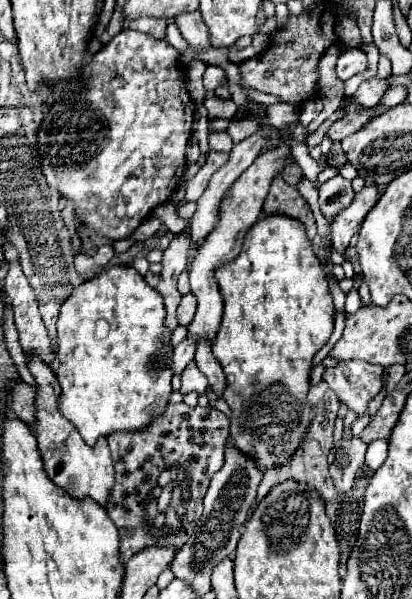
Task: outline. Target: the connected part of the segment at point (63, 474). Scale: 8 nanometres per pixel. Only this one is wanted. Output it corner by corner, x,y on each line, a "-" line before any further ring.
27,354
27,362
29,362
29,372
35,378
35,390
37,390
37,398
35,398
35,424
33,424
33,434
37,438
37,448
41,452
43,464
45,464
45,472
47,476
61,486
65,492
69,492
75,498
93,498
97,504
105,506
107,496
111,492
113,486
113,460
107,448
107,440
101,438
101,442
97,442
95,448
87,446
81,438
81,434
77,432
77,428
65,420
59,410
57,410
57,398
59,398
59,384
57,378
53,374
53,370
49,368
49,364
43,364
41,358
37,358
37,354

